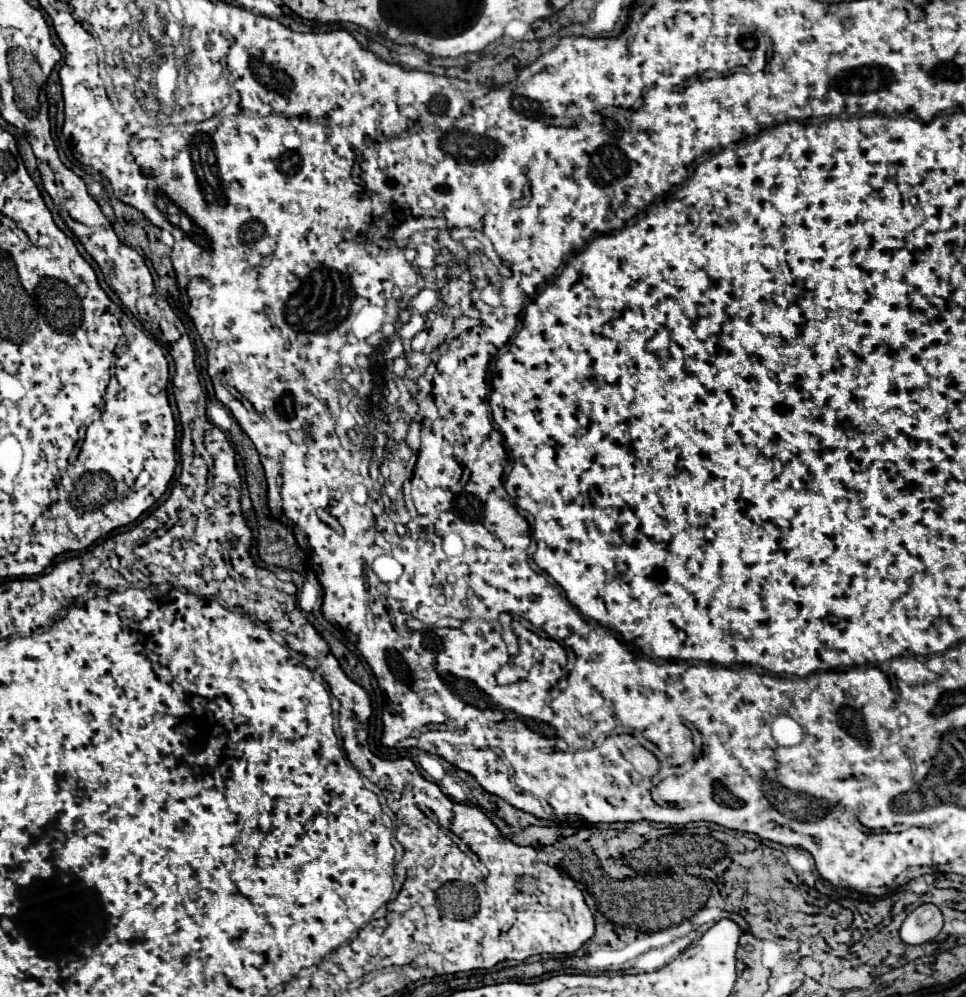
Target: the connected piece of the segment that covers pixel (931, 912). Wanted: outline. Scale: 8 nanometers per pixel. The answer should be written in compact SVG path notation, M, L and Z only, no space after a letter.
M923 904L915 908L903 922L899 936L905 944L925 944L933 940L943 928L943 914L933 904Z

